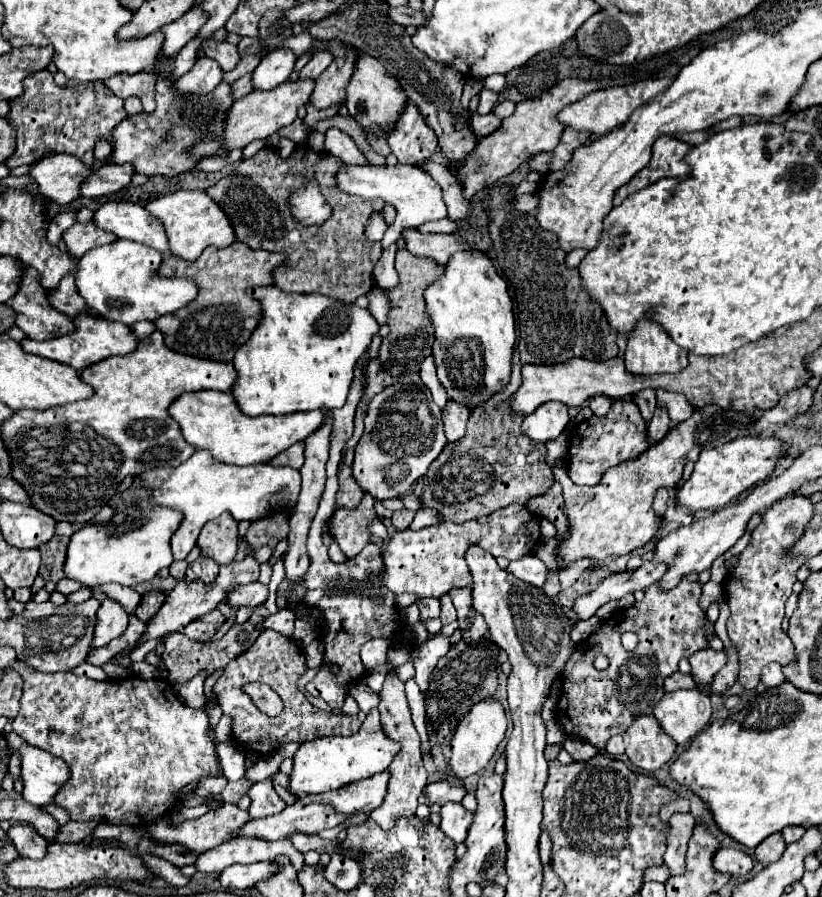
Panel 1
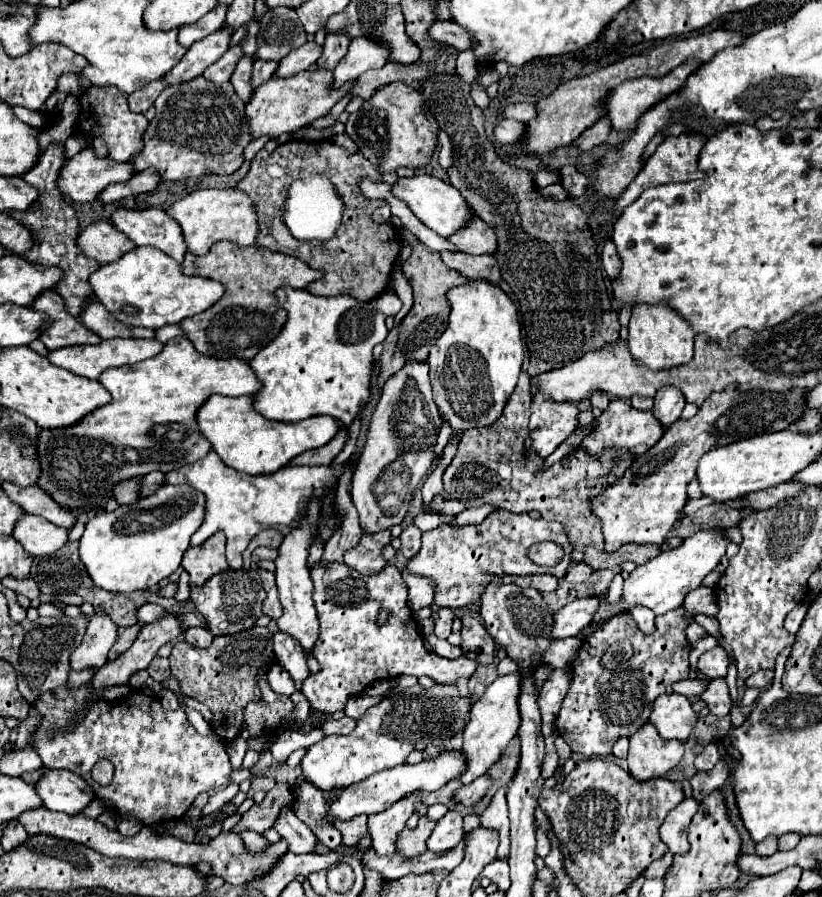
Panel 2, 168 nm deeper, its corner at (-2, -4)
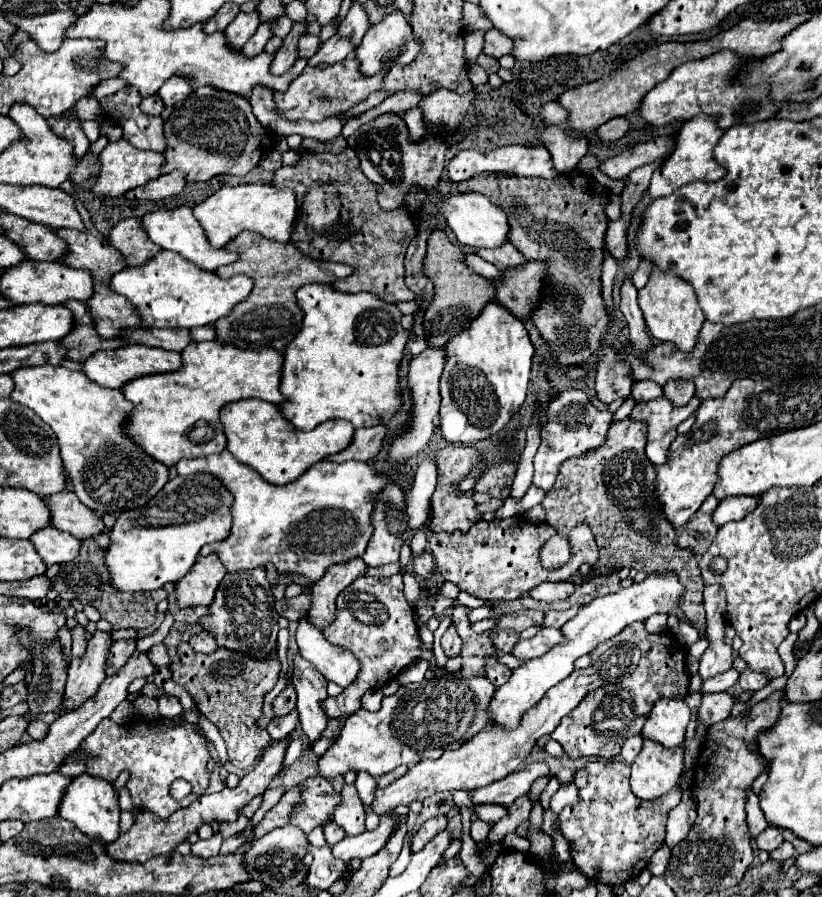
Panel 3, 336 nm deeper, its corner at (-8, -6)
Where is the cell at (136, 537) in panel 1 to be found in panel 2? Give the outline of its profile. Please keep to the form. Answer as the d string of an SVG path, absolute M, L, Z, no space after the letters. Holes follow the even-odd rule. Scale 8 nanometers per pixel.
M163 484L149 498L119 506L113 512L99 512L85 524L79 540L79 558L95 586L109 592L147 590L171 576L189 548L191 534L205 516L205 498L191 486Z

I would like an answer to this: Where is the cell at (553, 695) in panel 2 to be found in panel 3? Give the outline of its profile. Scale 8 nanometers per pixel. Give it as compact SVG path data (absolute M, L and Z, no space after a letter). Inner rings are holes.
M621 642L611 646L605 654L599 656L595 664L591 664L585 670L573 670L571 676L567 676L563 682L555 684L547 690L547 694L537 702L537 706L529 708L523 716L517 728L505 728L499 724L489 724L479 732L479 736L473 736L465 744L461 744L457 750L447 750L439 760L423 760L415 764L403 778L395 780L391 786L375 792L375 800L371 808L375 814L393 812L399 804L409 804L413 800L425 800L437 792L455 792L455 790L475 790L481 786L487 786L491 782L497 782L511 772L519 770L521 762L531 754L537 740L545 734L551 734L563 716L567 716L591 690L597 690L607 684L617 684L625 676L629 676L639 662L639 648L629 642Z

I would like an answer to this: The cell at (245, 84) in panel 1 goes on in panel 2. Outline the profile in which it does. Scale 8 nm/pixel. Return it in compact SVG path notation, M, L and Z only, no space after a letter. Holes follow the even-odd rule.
M255 60L253 64L253 78L251 78L251 86L259 88L261 84L265 84L273 72L277 68L277 62L265 62L265 60Z

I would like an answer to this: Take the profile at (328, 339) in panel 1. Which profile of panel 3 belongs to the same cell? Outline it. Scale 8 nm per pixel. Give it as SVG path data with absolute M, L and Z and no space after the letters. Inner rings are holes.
M305 284L297 292L297 304L301 306L305 318L301 332L283 352L285 364L281 394L287 400L279 406L283 416L289 418L289 422L293 422L299 430L313 430L315 426L335 418L349 420L355 428L389 422L403 404L399 362L405 356L409 332L401 326L401 310L395 304L381 300L377 294L345 294L335 290L331 284Z

